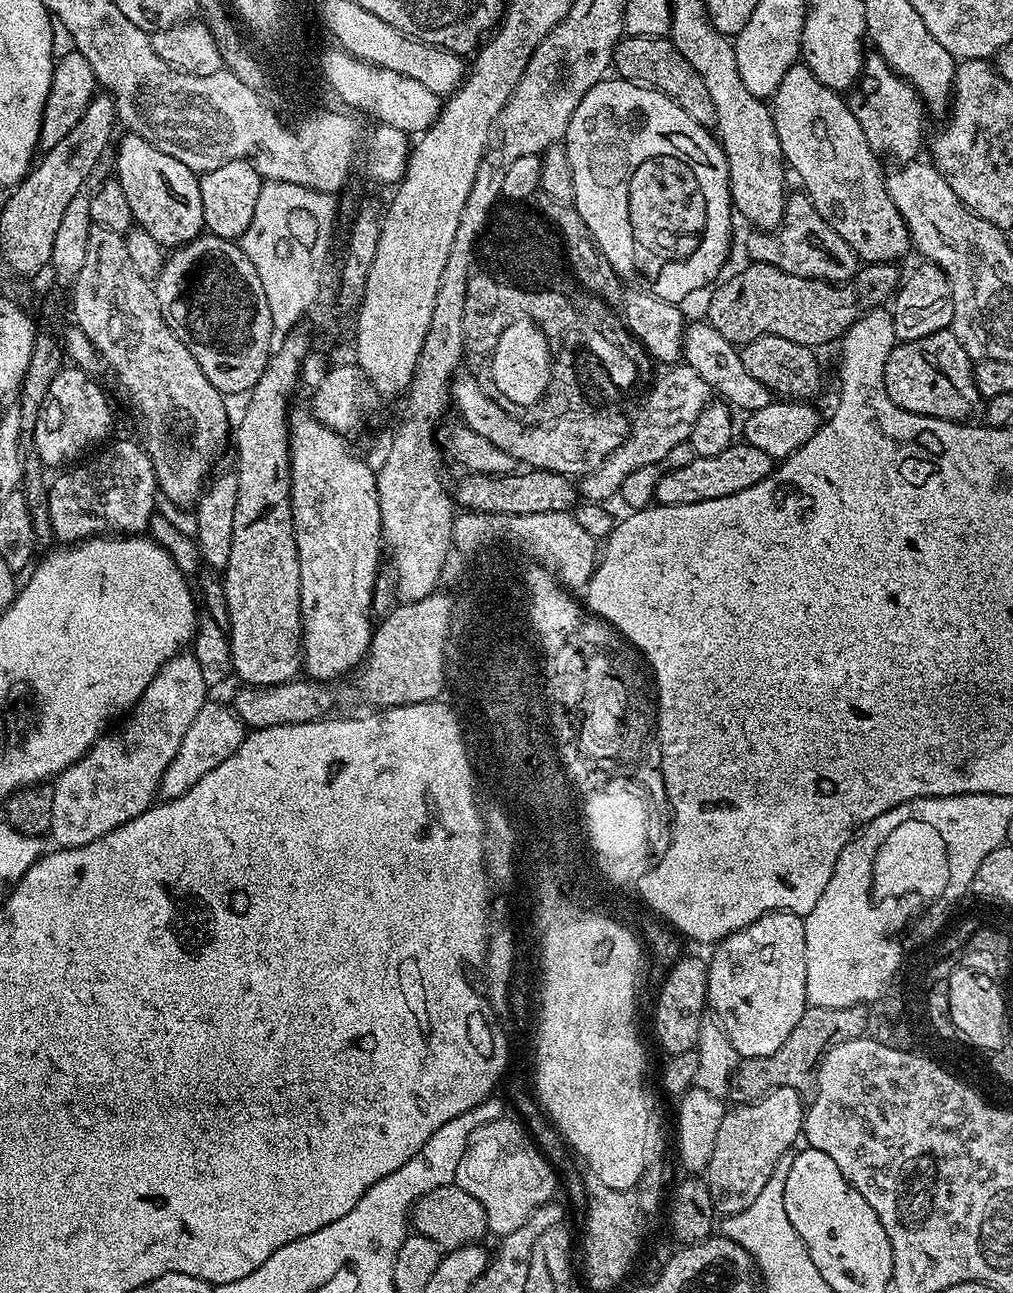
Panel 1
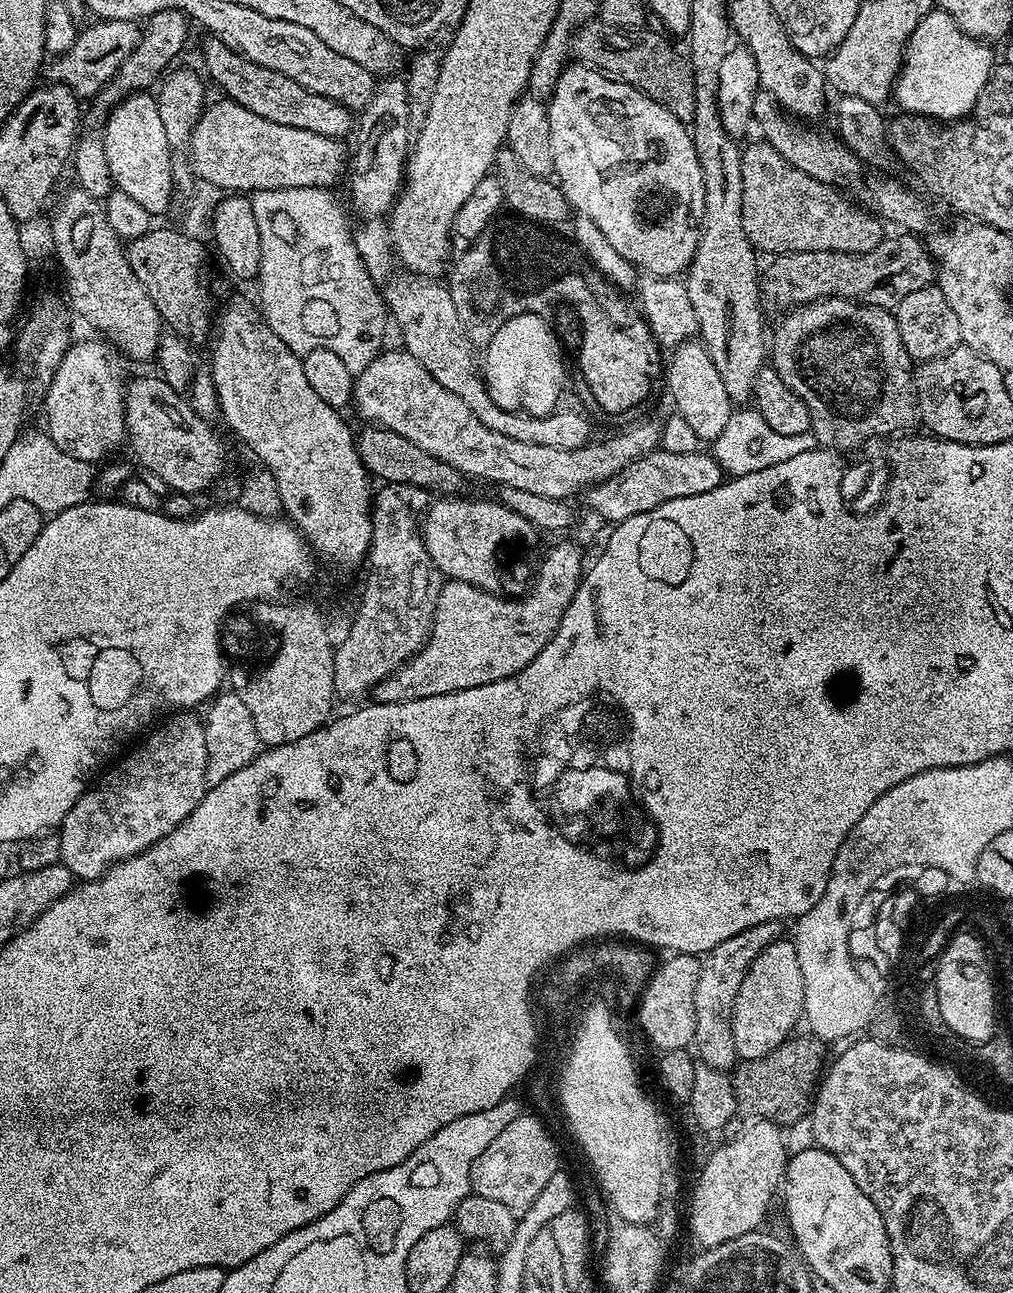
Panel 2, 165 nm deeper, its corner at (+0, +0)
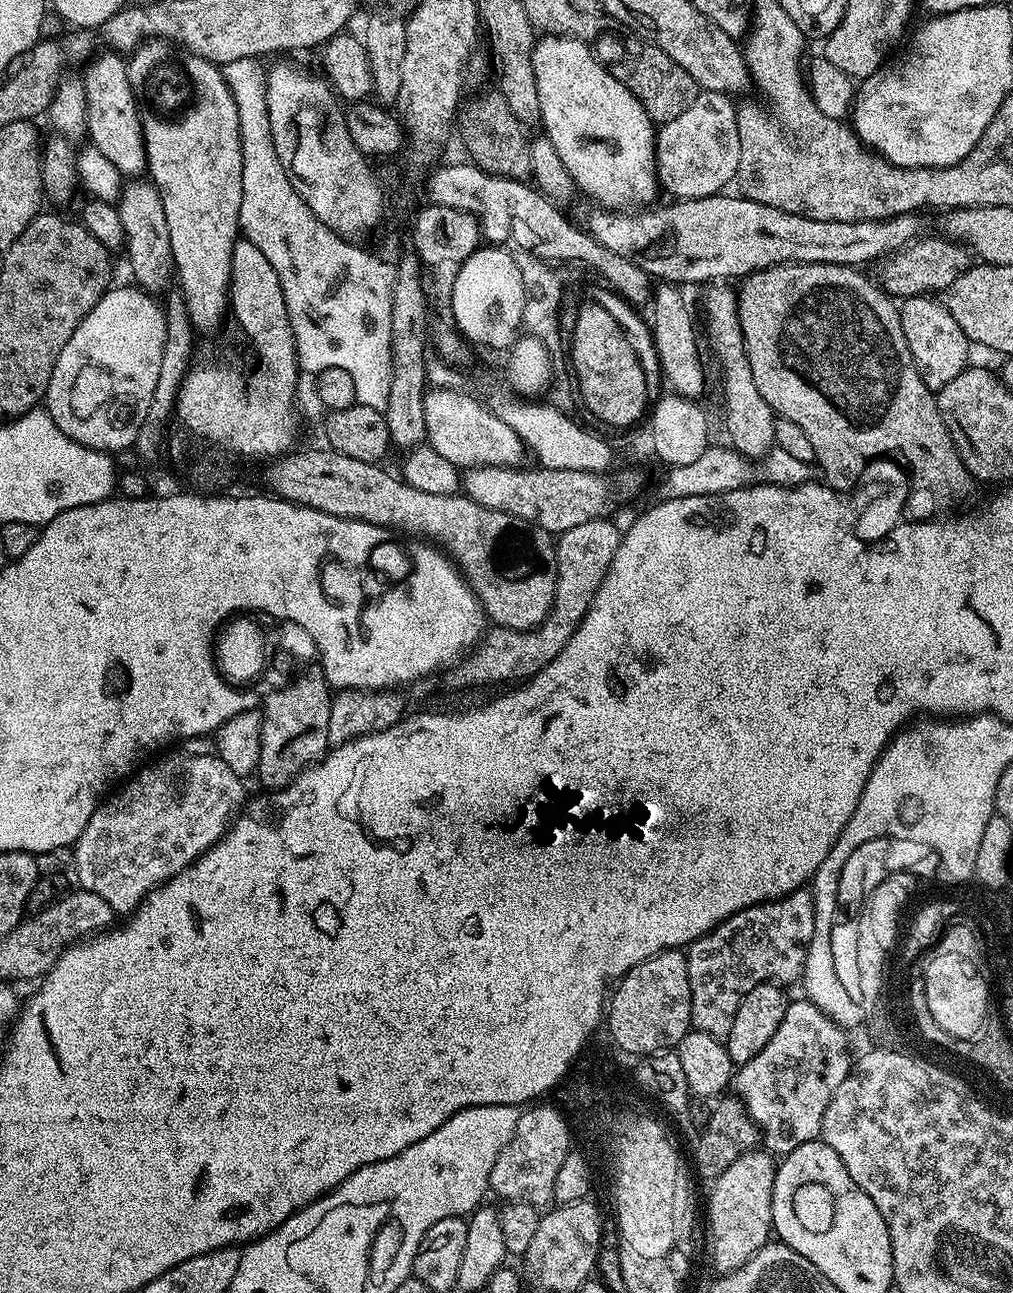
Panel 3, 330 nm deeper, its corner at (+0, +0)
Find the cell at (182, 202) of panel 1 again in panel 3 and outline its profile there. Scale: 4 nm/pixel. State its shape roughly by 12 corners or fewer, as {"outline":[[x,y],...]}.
{"outline":[[125,57],[82,73],[91,147],[124,178],[147,169]]}

